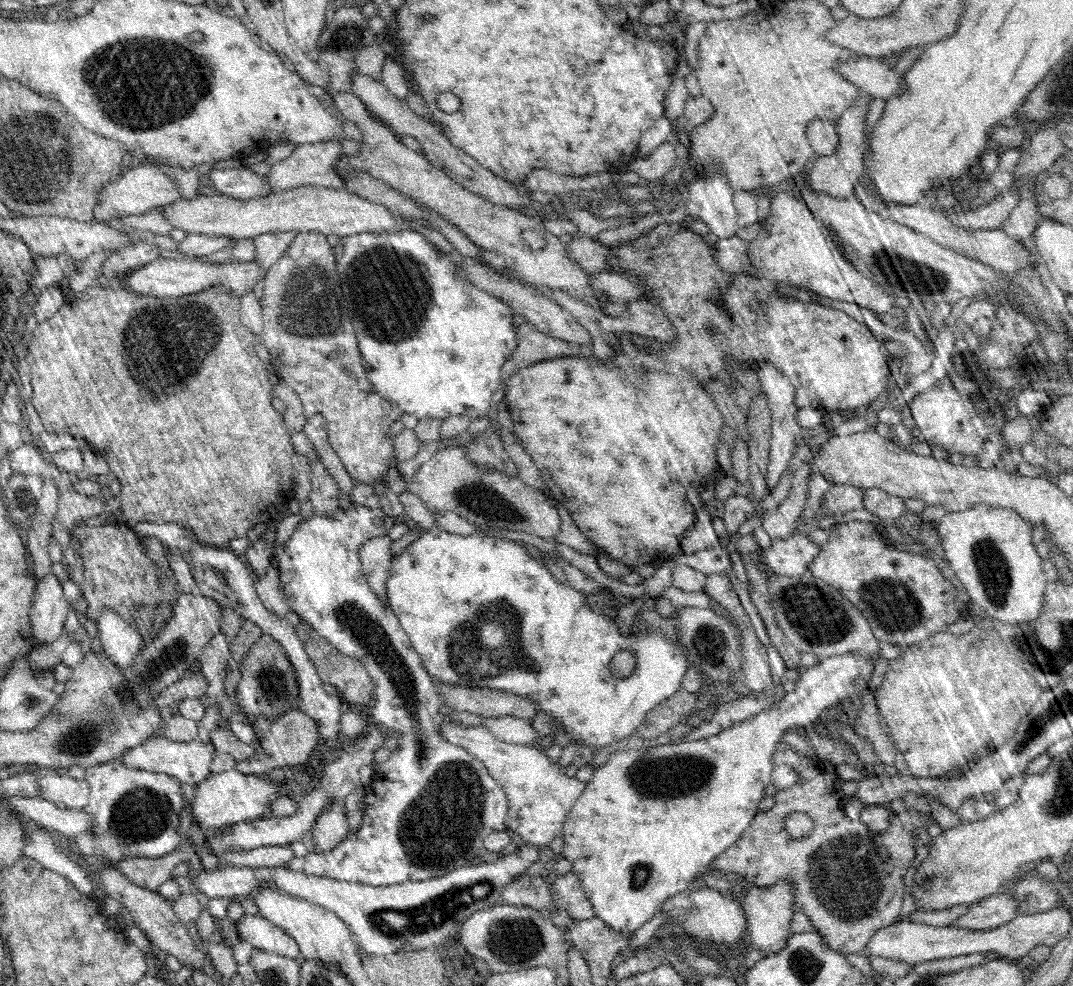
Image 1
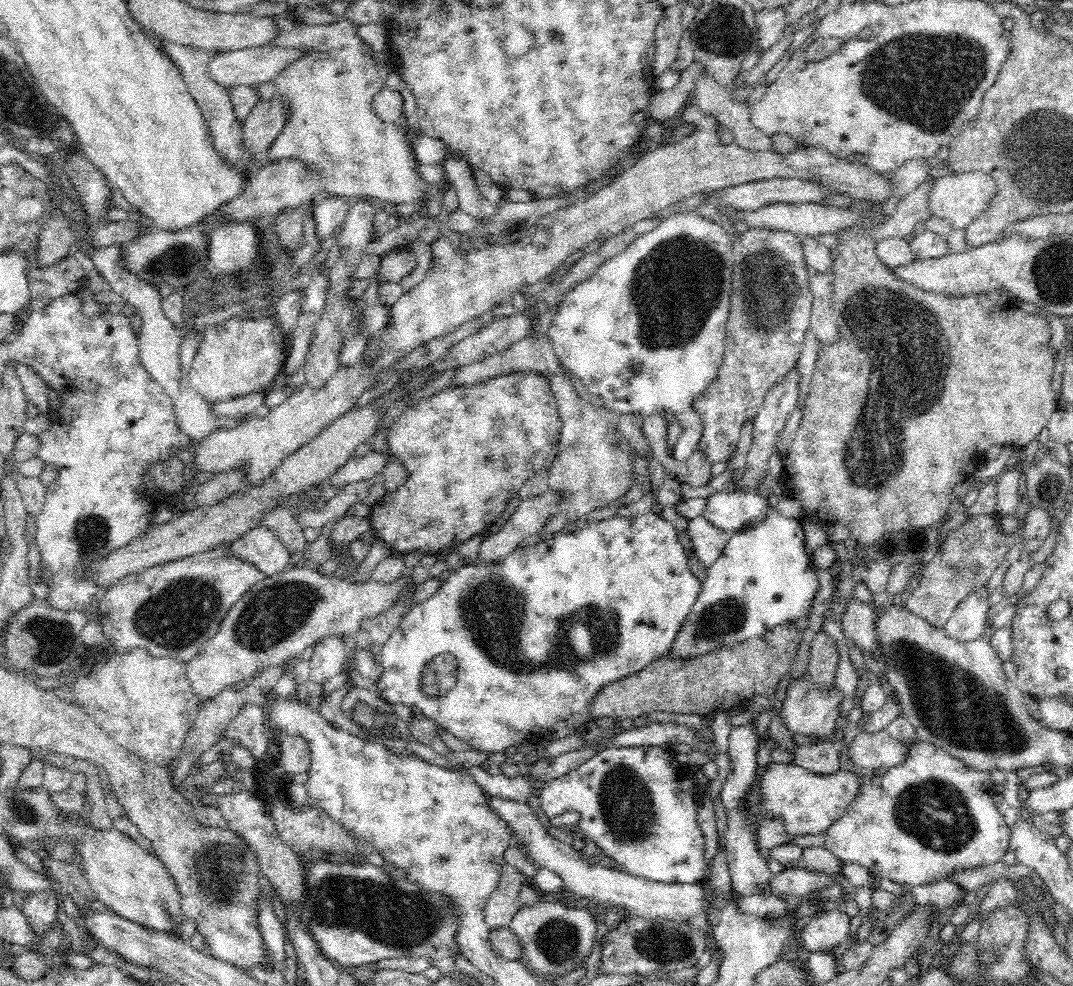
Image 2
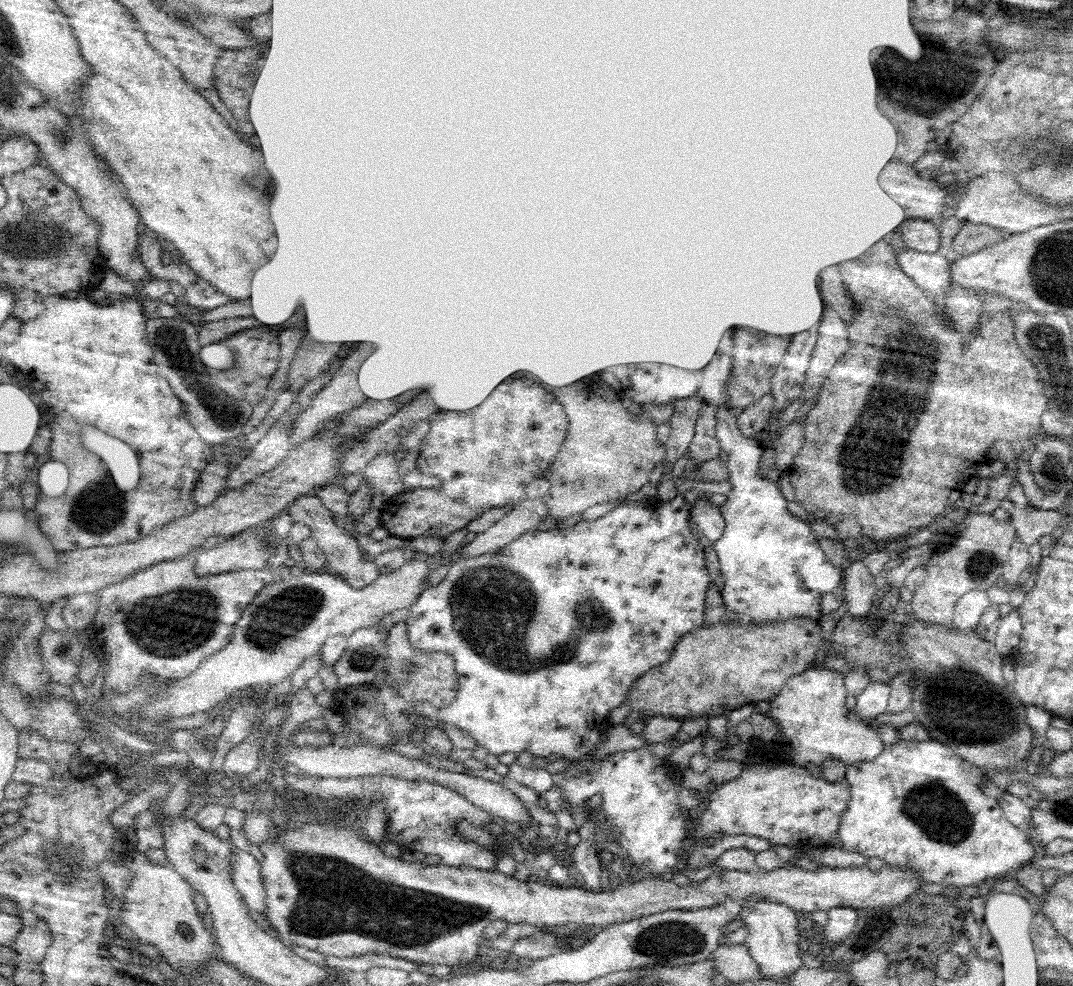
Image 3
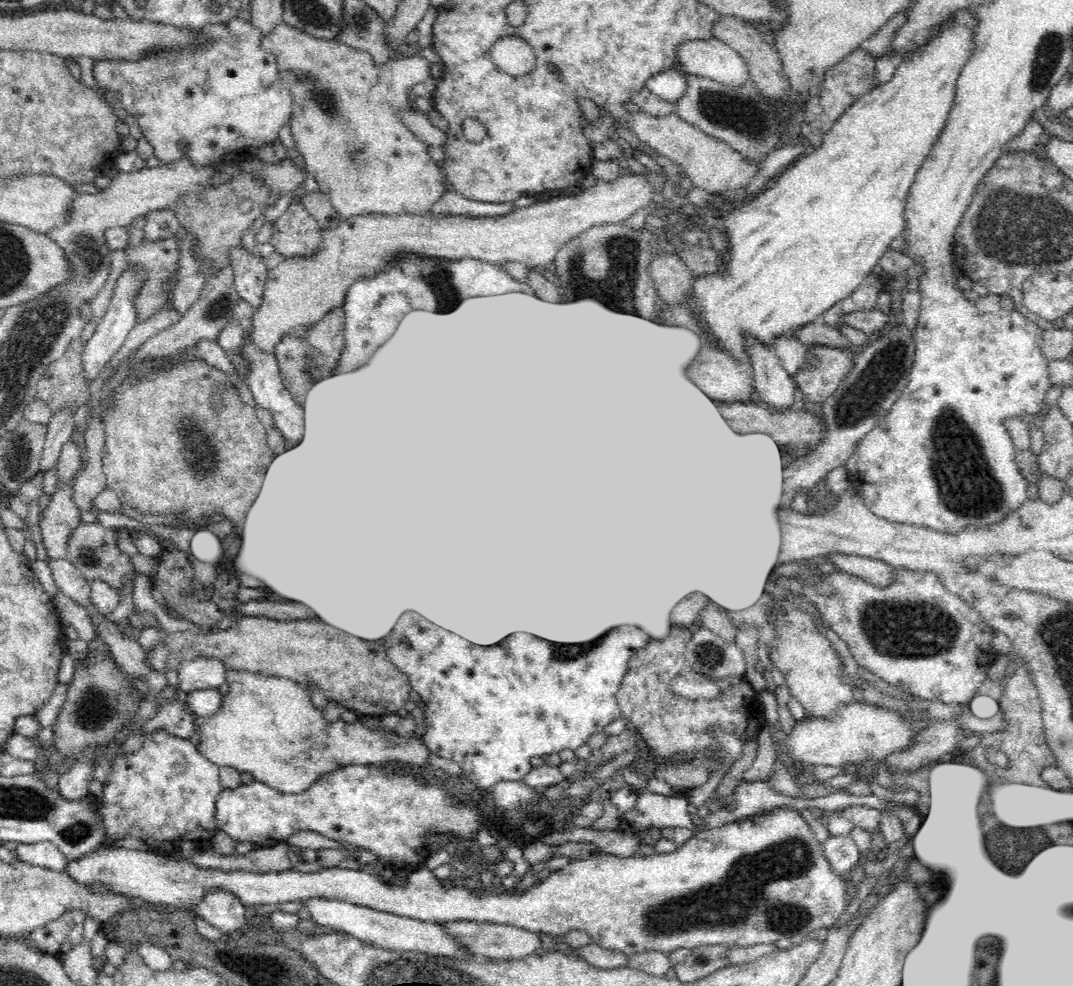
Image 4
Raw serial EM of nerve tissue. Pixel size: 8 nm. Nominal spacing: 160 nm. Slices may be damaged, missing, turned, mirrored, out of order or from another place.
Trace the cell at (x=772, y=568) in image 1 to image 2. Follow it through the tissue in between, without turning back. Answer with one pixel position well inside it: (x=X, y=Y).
(x=262, y=547)

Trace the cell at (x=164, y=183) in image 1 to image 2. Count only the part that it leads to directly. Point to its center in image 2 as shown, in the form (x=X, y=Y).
(x=959, y=198)

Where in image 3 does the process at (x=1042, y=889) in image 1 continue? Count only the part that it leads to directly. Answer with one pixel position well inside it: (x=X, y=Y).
(x=32, y=942)

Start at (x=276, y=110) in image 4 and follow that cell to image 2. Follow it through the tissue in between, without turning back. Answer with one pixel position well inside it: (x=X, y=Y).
(x=898, y=97)

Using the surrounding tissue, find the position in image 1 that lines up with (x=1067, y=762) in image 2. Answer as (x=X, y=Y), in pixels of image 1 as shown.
(x=5, y=762)

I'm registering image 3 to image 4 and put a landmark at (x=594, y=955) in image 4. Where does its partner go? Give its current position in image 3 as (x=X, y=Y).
(x=478, y=955)

